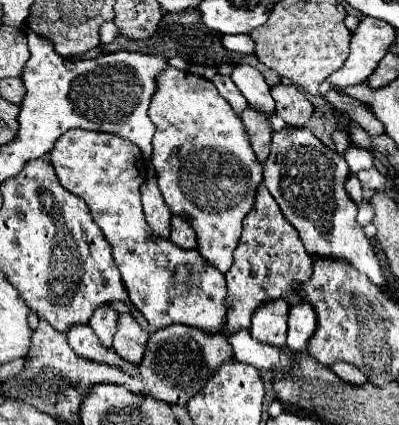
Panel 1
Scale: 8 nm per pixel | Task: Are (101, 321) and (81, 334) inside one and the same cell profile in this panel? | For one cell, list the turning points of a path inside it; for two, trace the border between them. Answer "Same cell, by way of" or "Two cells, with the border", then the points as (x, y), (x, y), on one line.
Two cells, with the border (88, 324), (94, 330), (94, 333), (97, 335), (97, 340), (100, 340), (100, 343), (103, 345), (103, 348), (106, 348), (107, 350), (113, 350)

